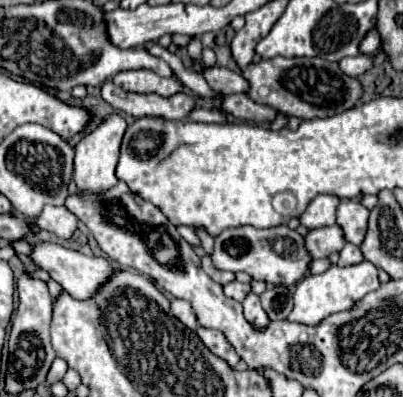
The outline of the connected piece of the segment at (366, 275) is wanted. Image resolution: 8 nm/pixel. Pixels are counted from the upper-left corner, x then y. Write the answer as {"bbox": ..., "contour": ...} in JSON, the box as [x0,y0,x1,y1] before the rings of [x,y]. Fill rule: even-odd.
{"bbox":[288,261,380,325],"contour":[[[362,261],[350,267],[332,265],[322,275],[306,275],[304,279],[298,281],[294,291],[294,309],[288,315],[288,321],[302,325],[318,325],[320,321],[324,321],[324,317],[350,309],[358,299],[362,299],[370,291],[376,291],[378,287],[380,287],[378,269],[370,261]]]}

